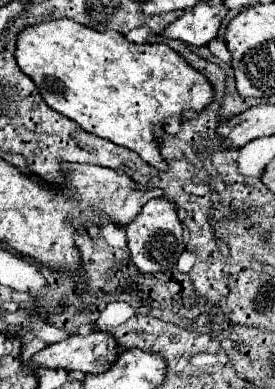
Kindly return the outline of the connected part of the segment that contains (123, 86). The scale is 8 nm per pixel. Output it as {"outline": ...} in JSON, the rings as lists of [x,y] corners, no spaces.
{"outline":[[[70,18],[24,28],[16,42],[16,64],[34,80],[46,104],[78,122],[86,132],[134,150],[144,162],[166,170],[156,134],[168,118],[182,120],[186,108],[200,112],[212,102],[212,86],[166,44],[132,44],[114,30],[98,32]]]}

